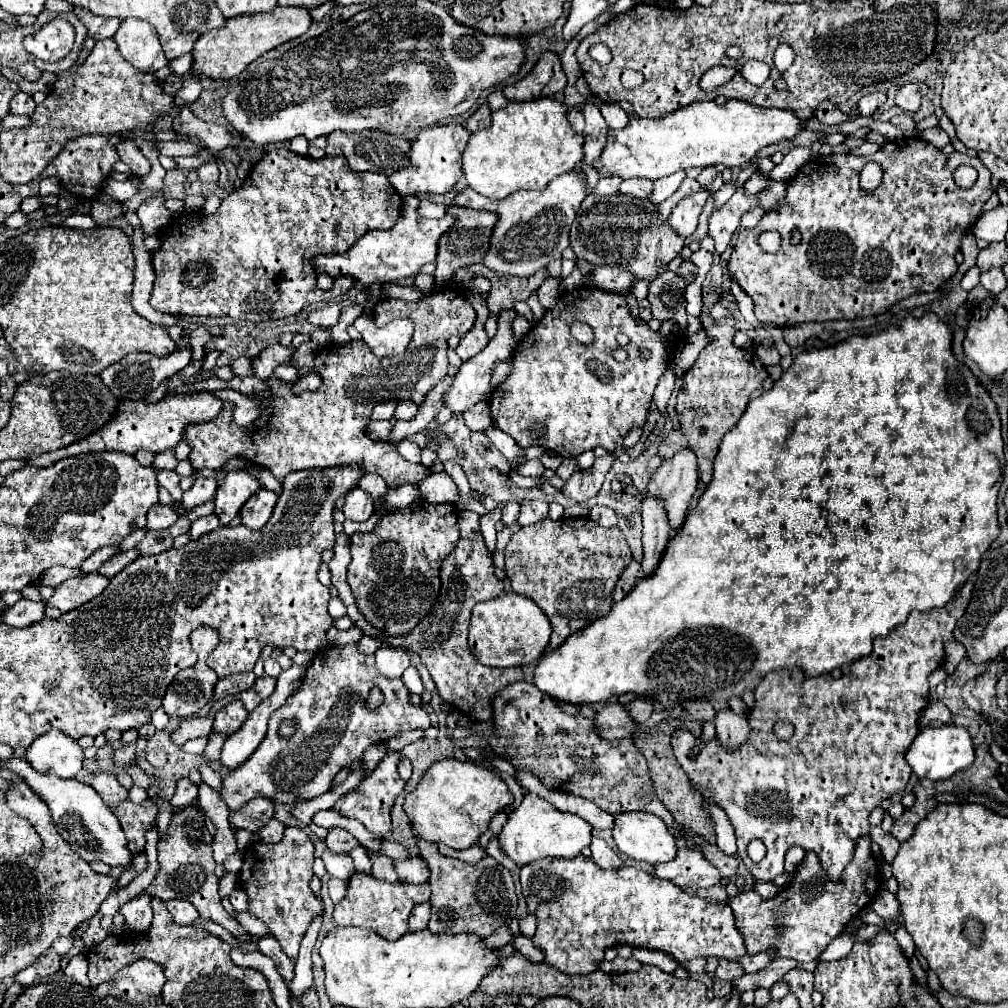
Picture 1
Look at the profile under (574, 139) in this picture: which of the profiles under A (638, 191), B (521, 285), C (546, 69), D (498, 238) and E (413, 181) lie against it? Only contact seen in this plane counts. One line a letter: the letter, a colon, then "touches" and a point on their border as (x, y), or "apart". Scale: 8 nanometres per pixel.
A: apart
B: apart
C: touches (531, 100)
D: touches (519, 190)
E: touches (463, 153)

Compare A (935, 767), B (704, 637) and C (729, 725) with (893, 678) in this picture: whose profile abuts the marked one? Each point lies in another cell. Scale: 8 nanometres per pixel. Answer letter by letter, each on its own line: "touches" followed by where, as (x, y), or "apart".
A: touches (908, 750)
B: touches (901, 624)
C: touches (737, 745)

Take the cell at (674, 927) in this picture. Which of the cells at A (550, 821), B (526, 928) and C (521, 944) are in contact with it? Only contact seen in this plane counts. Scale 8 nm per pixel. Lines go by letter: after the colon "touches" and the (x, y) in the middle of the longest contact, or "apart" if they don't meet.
A: touches (551, 857)
B: touches (536, 922)
C: touches (538, 949)

